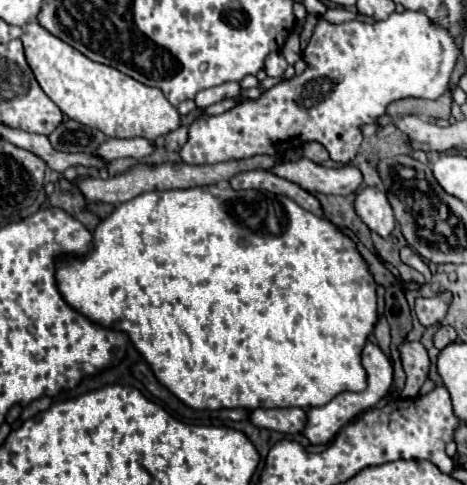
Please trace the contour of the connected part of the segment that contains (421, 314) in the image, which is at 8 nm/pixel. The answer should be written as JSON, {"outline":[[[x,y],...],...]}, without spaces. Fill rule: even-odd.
{"outline":[[[438,295],[432,299],[416,297],[414,311],[422,325],[438,325],[444,319],[446,309],[448,309],[448,297],[444,297],[444,295]]]}

